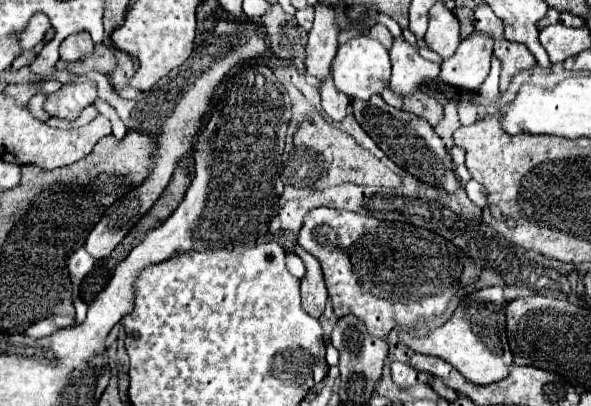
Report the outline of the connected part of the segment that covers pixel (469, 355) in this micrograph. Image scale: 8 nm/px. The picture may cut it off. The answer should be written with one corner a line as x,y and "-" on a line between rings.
464,296
456,312
440,328
426,336
410,336
410,332
400,332
400,342
420,354
438,356
450,362
464,378
474,384
492,384
508,376
512,364
512,352
506,338
506,304
478,302
472,296

